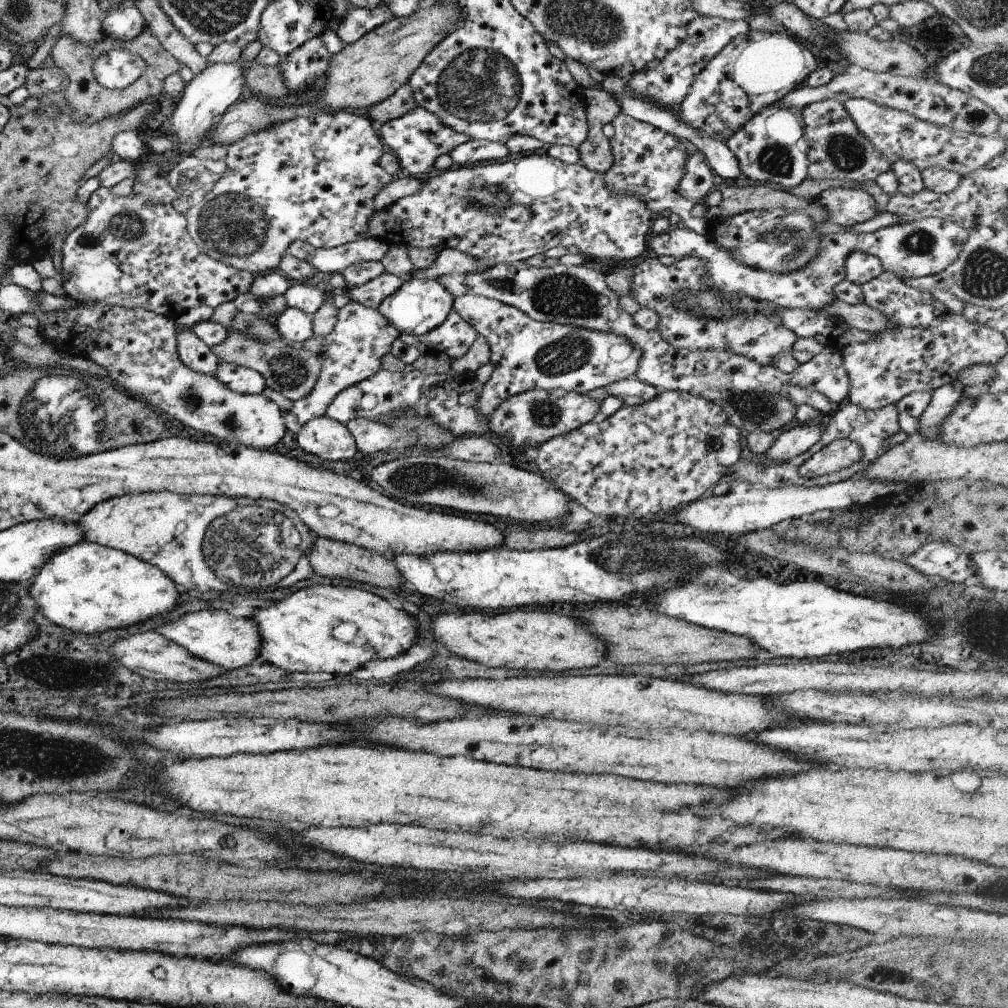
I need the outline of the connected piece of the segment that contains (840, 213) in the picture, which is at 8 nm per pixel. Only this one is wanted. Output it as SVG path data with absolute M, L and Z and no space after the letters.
M832 187L812 199L828 210L828 222L850 227L871 220L878 214L878 204L871 194L862 189Z

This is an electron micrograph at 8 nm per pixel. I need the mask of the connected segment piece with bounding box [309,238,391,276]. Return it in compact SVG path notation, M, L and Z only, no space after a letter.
M364 238L336 248L317 248L309 263L316 271L332 276L354 264L381 261L390 247L385 240Z

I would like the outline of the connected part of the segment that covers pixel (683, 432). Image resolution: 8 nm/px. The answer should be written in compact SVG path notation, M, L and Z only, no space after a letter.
M666 391L661 392L656 398L652 398L650 402L646 402L642 406L623 405L622 408L619 408L612 416L608 416L608 418L587 422L576 428L576 430L564 434L564 436L551 438L536 450L535 462L538 470L540 470L540 474L544 478L548 478L550 482L554 482L566 496L569 496L571 500L578 504L582 504L586 510L590 510L595 515L600 514L604 518L612 519L617 516L624 516L630 522L644 520L644 518L656 520L656 516L662 512L676 511L676 508L680 508L684 504L691 504L694 500L702 498L710 492L715 484L720 482L720 478L727 475L730 466L740 460L740 454L742 454L742 444L740 444L741 434L741 430L738 430L734 424L730 424L726 412L718 404L714 404L714 402L710 402L710 400L706 400L706 398L702 398L701 396L692 396L692 393L689 392Z

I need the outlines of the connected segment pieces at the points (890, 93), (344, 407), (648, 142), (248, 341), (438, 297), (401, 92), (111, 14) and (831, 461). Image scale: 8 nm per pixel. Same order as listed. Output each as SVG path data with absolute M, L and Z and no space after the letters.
M852 69L850 72L842 72L836 74L834 78L824 86L811 87L806 84L800 85L798 88L790 91L782 100L776 101L774 107L768 107L769 110L773 110L775 107L794 108L794 110L802 111L806 106L810 104L826 99L832 99L846 102L850 99L868 99L876 104L884 105L896 110L901 110L916 116L924 122L930 122L930 124L936 124L936 126L945 126L958 132L966 132L966 134L977 134L978 136L992 136L997 134L998 126L1000 125L1001 118L990 108L985 102L970 96L958 89L950 88L945 84L940 83L933 77L926 78L924 80L918 80L918 78L908 78L907 76L894 76L890 73L872 72L866 69Z
M382 368L376 374L345 388L336 395L326 410L326 415L340 424L353 418L366 418L372 422L390 424L402 410L414 410L420 416L440 424L455 437L462 435L490 435L490 423L478 410L478 398L483 384L474 373L458 374L453 369L444 374L427 375L413 369L406 372L386 371Z
M622 112L614 117L611 124L615 130L614 136L609 138L613 163L610 170L604 173L608 192L614 196L616 194L638 196L654 217L663 213L668 215L674 213L682 221L689 218L695 204L678 192L685 164L689 159L686 144L678 137Z
M231 329L228 331L228 338L211 349L222 362L257 370L265 378L268 387L274 392L282 392L282 396L292 402L307 397L322 372L322 356L305 350L301 343L268 343Z
M418 277L403 281L394 294L387 296L378 306L377 311L394 325L399 333L412 336L424 336L446 320L453 308L455 298L436 279L419 279Z
M406 83L404 86L400 86L386 100L365 110L365 114L374 124L383 125L389 120L400 118L404 114L410 114L410 110L416 108L416 105L417 102L414 100L414 96L412 96L412 90Z
M118 6L108 12L104 11L104 14L102 32L106 38L128 42L128 40L134 40L136 36L140 36L147 28L144 17L134 6Z
M838 439L819 450L810 460L806 460L798 468L798 472L804 478L814 478L848 468L858 460L862 460L860 444L850 439Z

